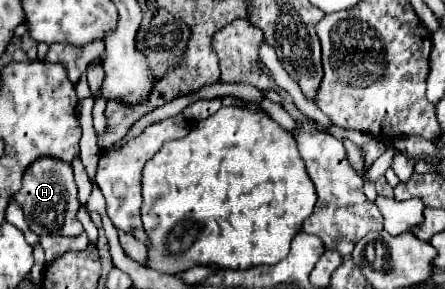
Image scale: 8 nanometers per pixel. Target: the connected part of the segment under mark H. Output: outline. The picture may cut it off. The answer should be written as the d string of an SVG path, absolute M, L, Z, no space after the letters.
M40 156L38 160L34 160L24 170L22 188L16 192L16 200L24 208L24 216L26 216L30 230L38 236L46 236L46 234L76 236L82 232L82 224L76 218L76 212L80 208L78 186L74 182L72 166L62 162L60 158Z

